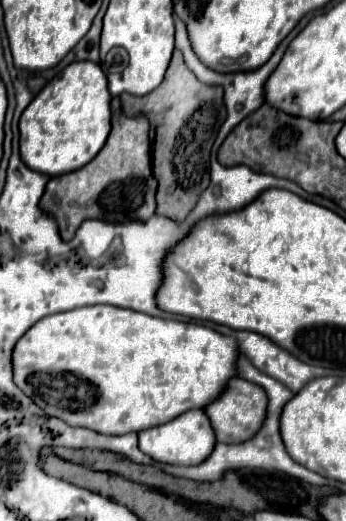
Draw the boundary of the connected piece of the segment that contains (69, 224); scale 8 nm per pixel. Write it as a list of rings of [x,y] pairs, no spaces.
[[[113,109],[111,133],[105,147],[85,167],[53,177],[41,199],[41,209],[55,215],[63,241],[71,241],[85,219],[103,219],[123,223],[131,219],[149,219],[155,213],[157,179],[151,165],[149,121],[147,117],[127,117],[121,109]]]

